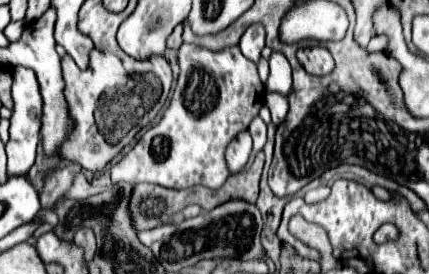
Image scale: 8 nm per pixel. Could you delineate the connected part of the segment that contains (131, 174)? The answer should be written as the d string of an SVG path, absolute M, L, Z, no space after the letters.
M182 43L182 47L178 49L178 65L180 65L180 75L168 109L164 111L162 119L154 127L150 127L140 137L140 141L110 169L114 185L154 183L168 189L188 189L194 185L218 189L228 179L230 171L224 161L226 145L234 139L234 135L248 129L250 121L258 115L260 107L264 105L264 85L258 77L256 63L246 59L240 47L236 45L220 51L210 51L194 43Z

